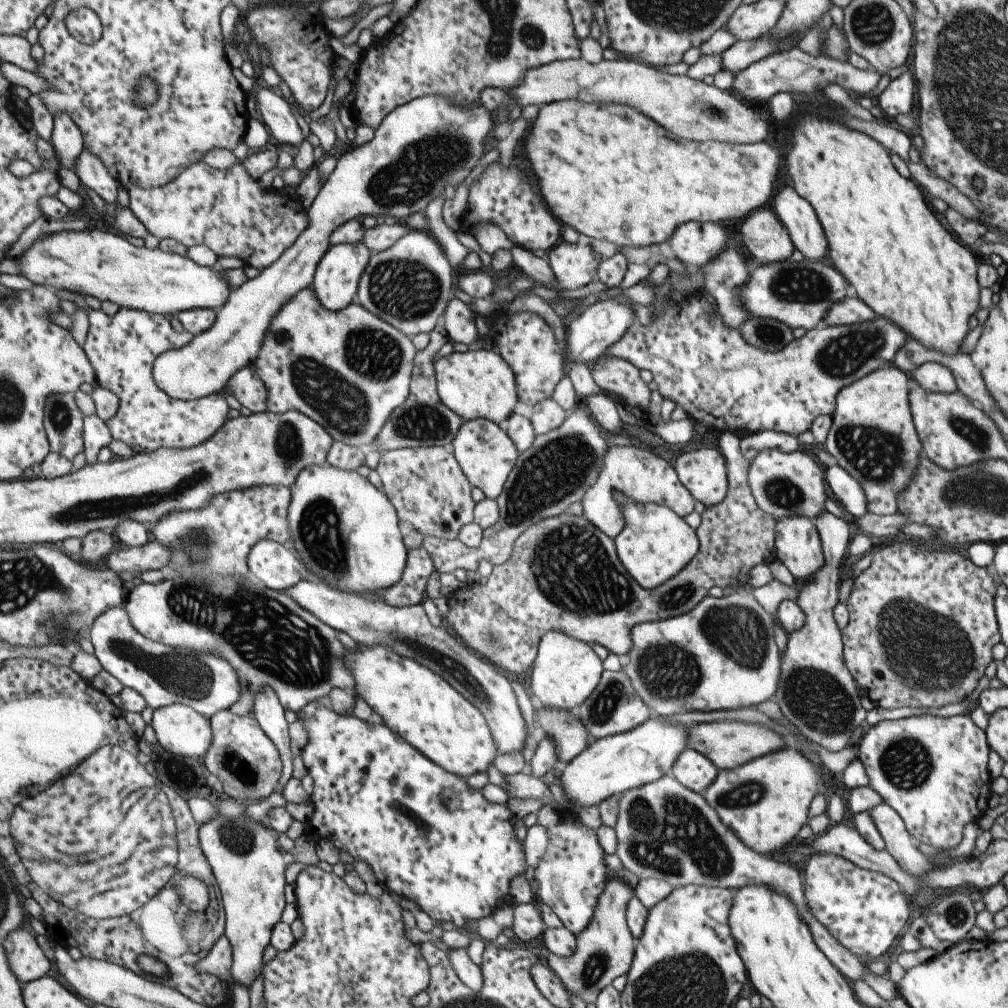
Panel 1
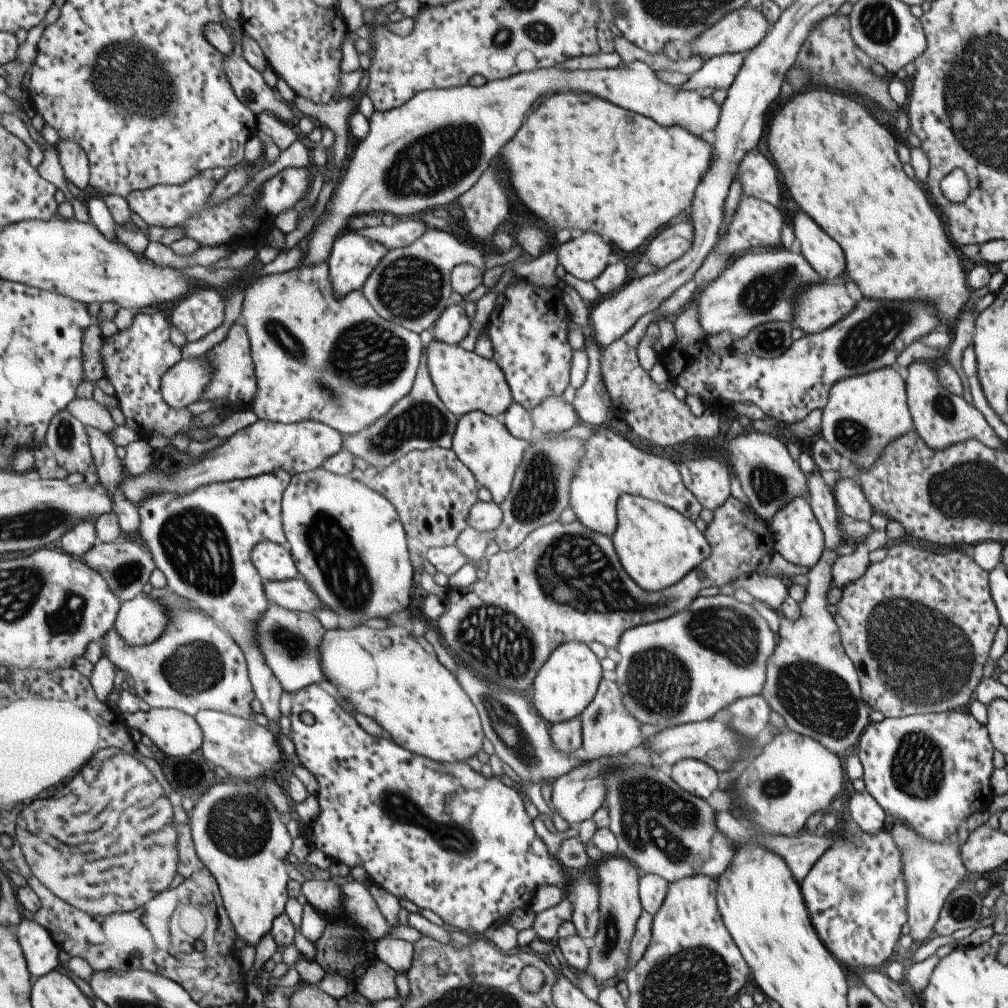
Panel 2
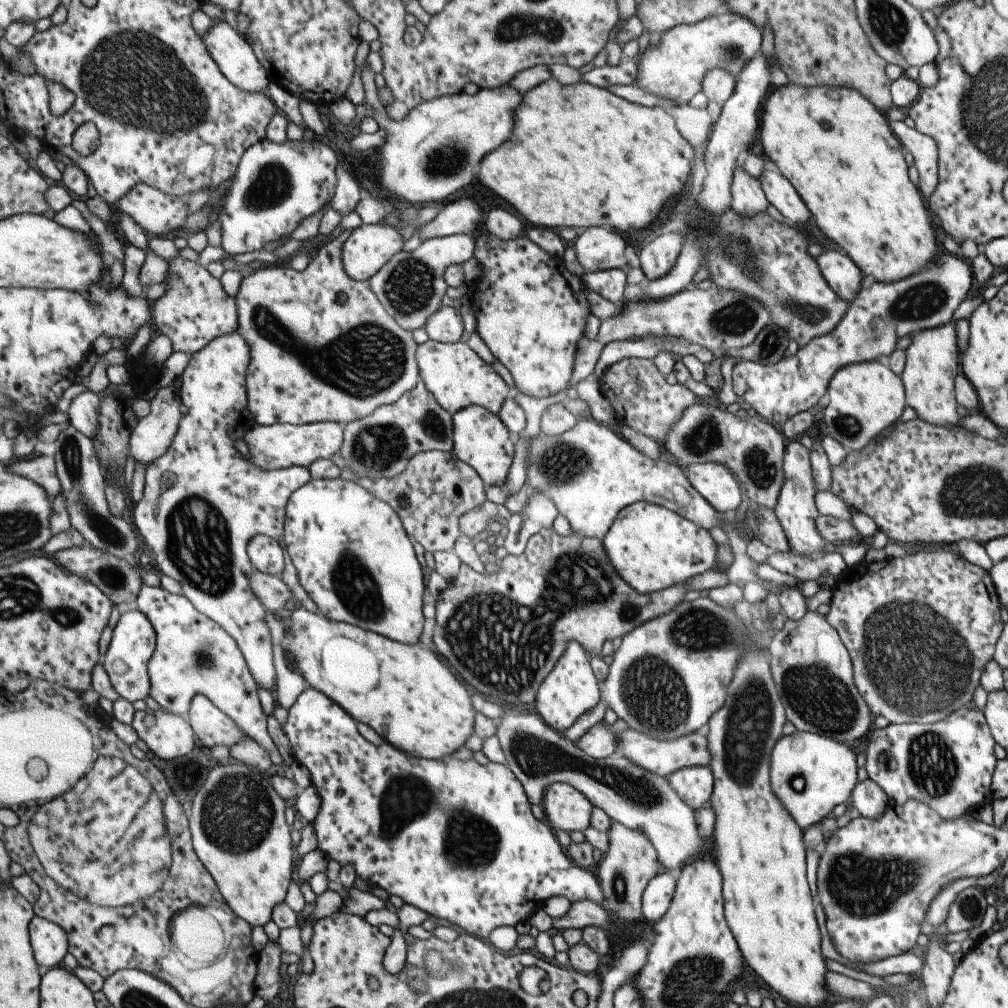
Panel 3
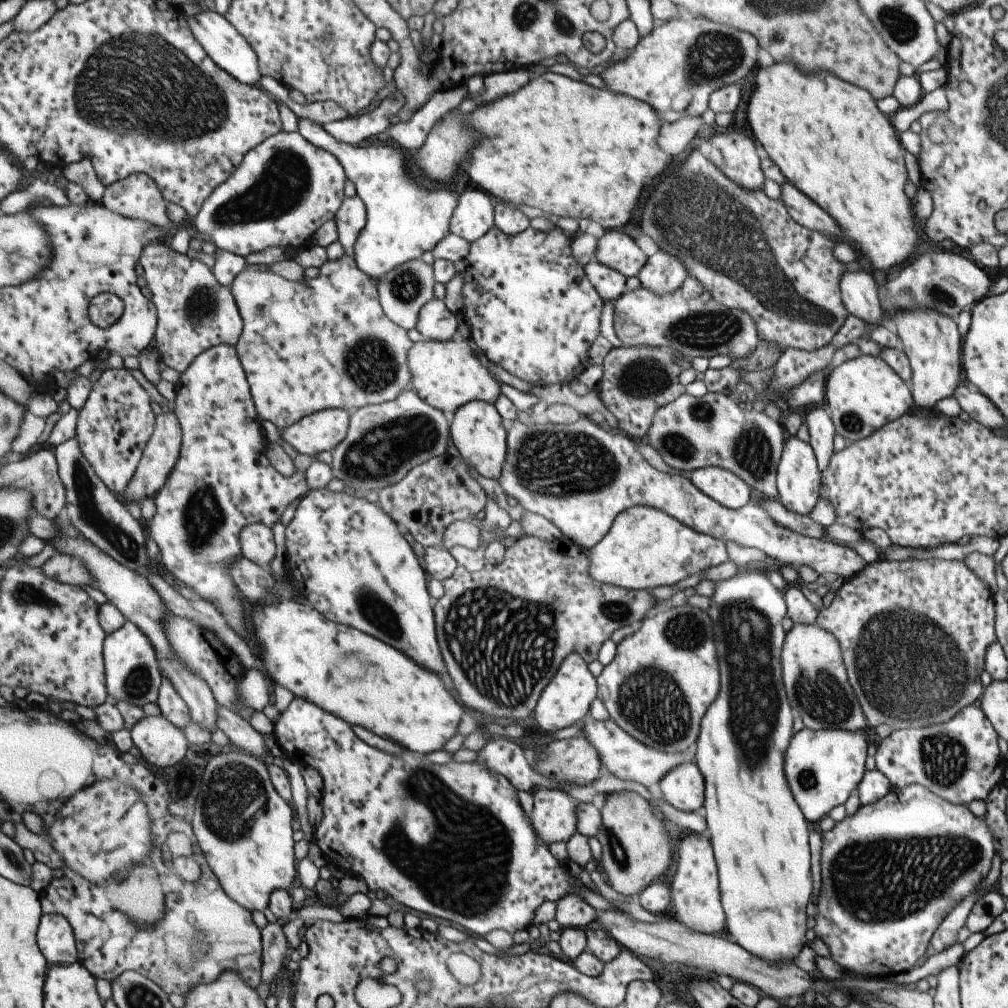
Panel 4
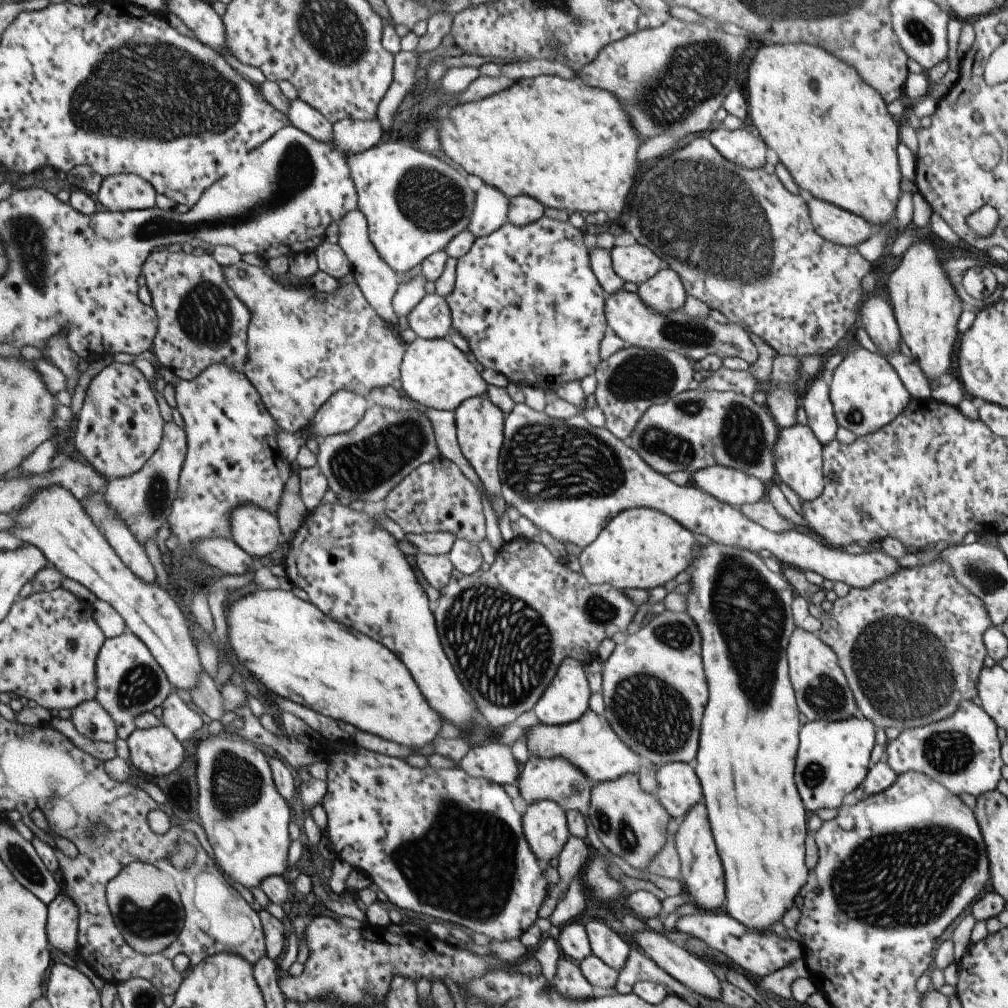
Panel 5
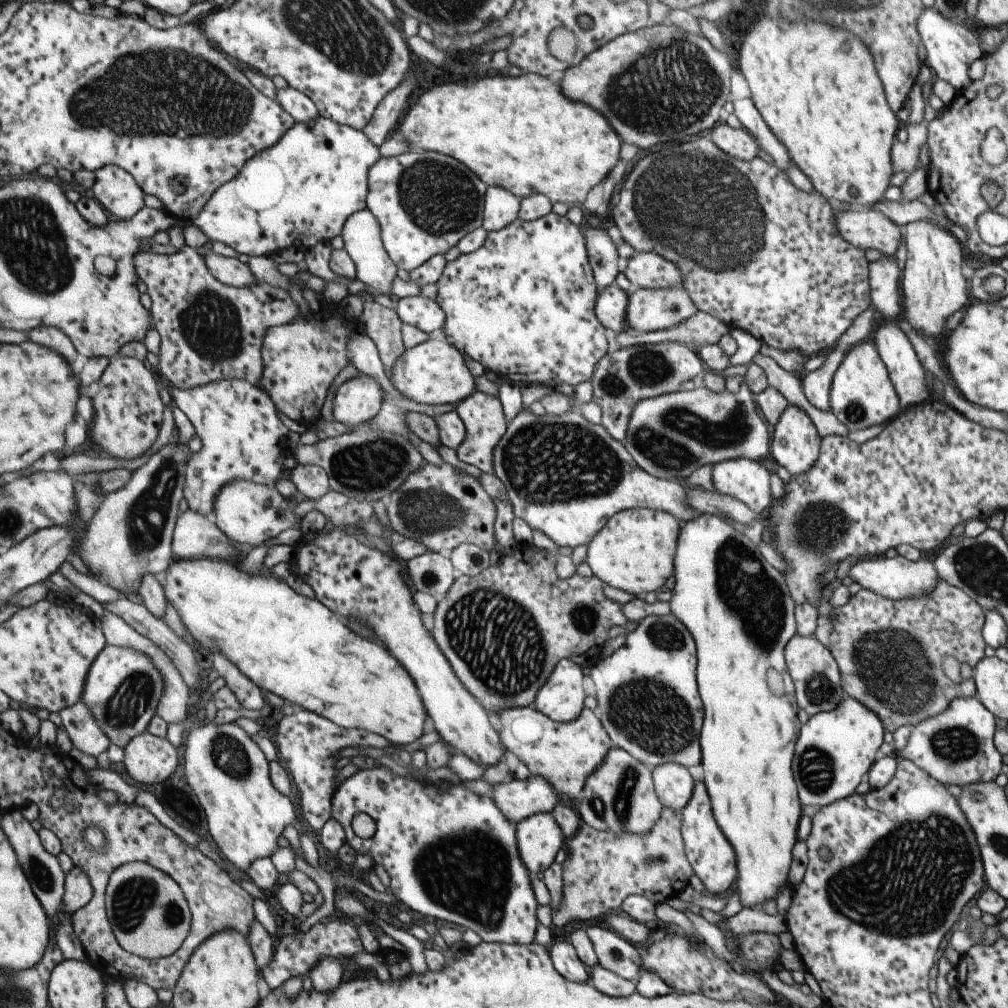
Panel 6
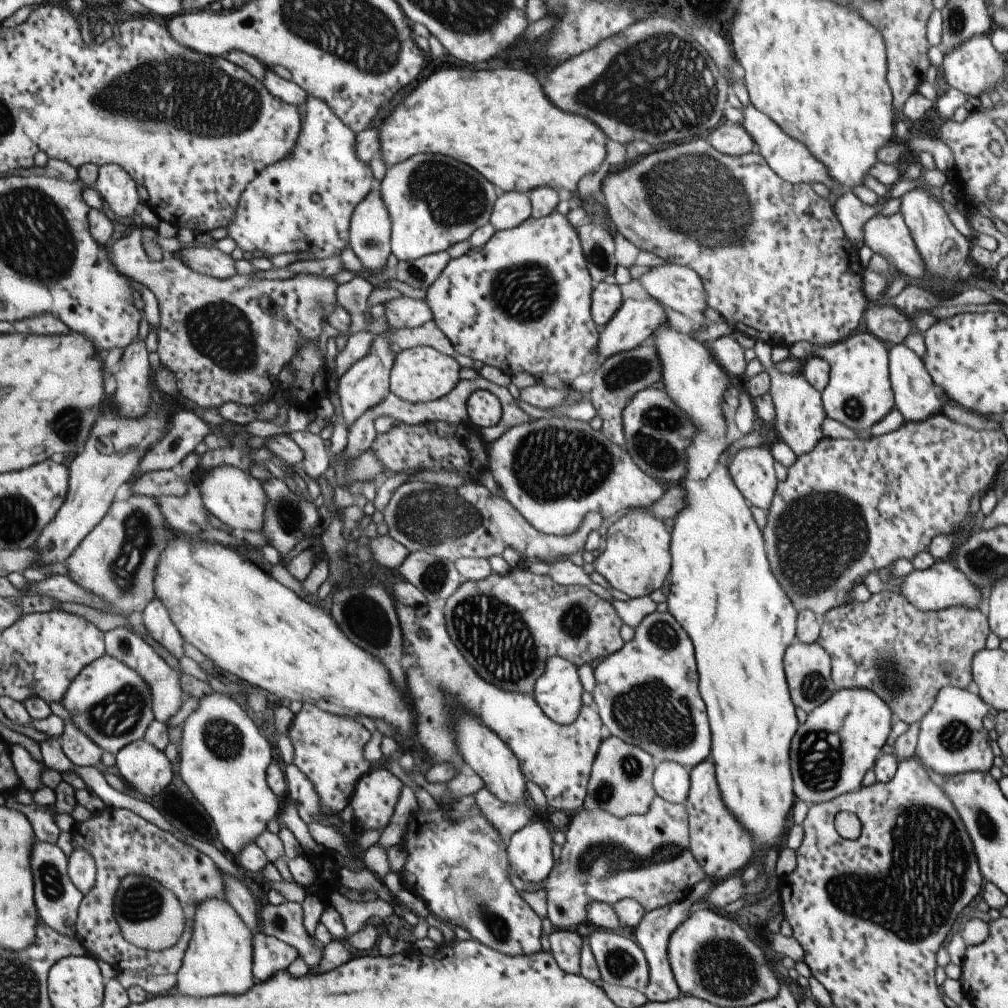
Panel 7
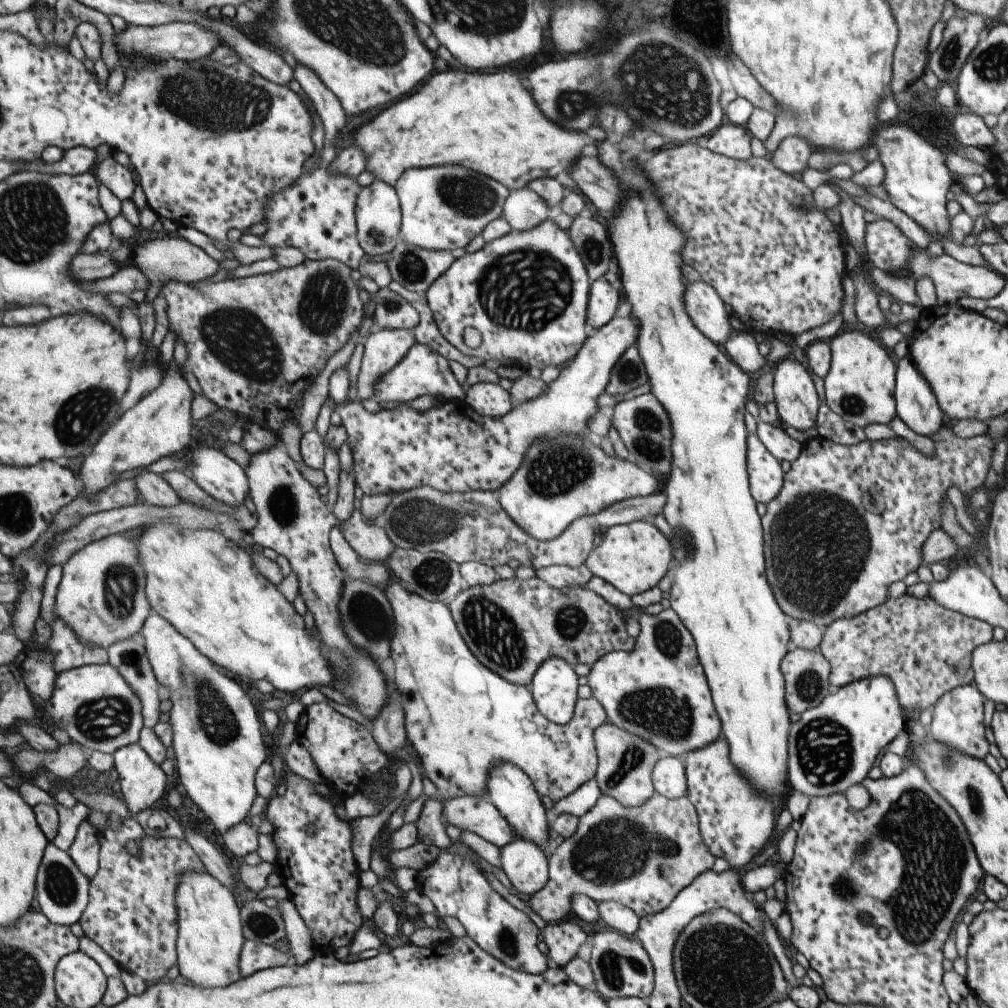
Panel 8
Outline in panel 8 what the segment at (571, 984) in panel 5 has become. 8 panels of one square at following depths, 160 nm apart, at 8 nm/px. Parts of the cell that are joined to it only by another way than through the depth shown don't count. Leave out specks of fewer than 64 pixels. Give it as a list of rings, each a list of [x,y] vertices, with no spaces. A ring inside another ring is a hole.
[[[569,920],[557,924],[547,923],[542,928],[541,935],[547,945],[547,955],[561,968],[576,957],[579,946],[587,937],[575,922]]]

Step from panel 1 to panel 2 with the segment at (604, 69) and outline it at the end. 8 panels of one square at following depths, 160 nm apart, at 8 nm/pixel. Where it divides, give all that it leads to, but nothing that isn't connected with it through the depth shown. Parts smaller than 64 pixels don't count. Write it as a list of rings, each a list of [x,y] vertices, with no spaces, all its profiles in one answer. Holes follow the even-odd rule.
[[[633,61],[629,64],[621,64],[614,69],[605,69],[605,70],[577,70],[577,71],[563,71],[555,67],[548,69],[539,69],[535,68],[532,71],[521,71],[513,76],[508,76],[504,79],[494,80],[494,81],[485,81],[483,85],[478,87],[471,87],[467,84],[460,87],[449,87],[448,89],[429,89],[426,91],[418,92],[414,94],[405,104],[395,107],[394,109],[388,111],[373,111],[368,119],[369,131],[365,138],[360,140],[360,143],[355,146],[353,150],[353,156],[349,160],[346,169],[344,169],[343,180],[340,182],[338,189],[331,195],[332,205],[326,217],[315,227],[313,226],[308,242],[308,250],[306,251],[306,257],[303,258],[301,267],[306,267],[307,265],[314,265],[327,260],[329,256],[330,248],[332,247],[335,236],[337,232],[343,227],[347,227],[347,221],[350,217],[361,216],[363,214],[371,214],[374,212],[391,212],[399,218],[411,217],[412,214],[417,214],[418,212],[426,212],[429,210],[436,209],[438,207],[447,206],[447,204],[455,204],[458,196],[461,196],[466,190],[469,190],[475,184],[475,181],[479,178],[480,174],[485,172],[485,169],[495,161],[499,149],[508,141],[511,140],[511,137],[516,133],[516,130],[521,126],[521,123],[524,121],[527,113],[529,112],[528,108],[531,108],[531,104],[539,98],[549,92],[556,93],[557,91],[577,91],[577,92],[586,92],[593,96],[601,97],[603,100],[608,100],[611,104],[617,105],[618,107],[627,109],[628,111],[635,111],[637,114],[643,115],[644,117],[649,117],[651,120],[654,120],[657,124],[663,125],[664,127],[670,127],[671,125],[681,125],[689,134],[698,138],[698,136],[706,130],[713,131],[715,125],[717,124],[720,105],[715,104],[709,97],[703,98],[700,96],[699,91],[681,91],[678,87],[674,87],[664,82],[658,81],[654,76],[654,72],[642,63],[641,61]],[[206,353],[191,360],[180,359],[165,371],[160,383],[160,395],[163,397],[164,403],[169,405],[169,408],[185,409],[188,404],[198,400],[198,396],[207,384],[211,372],[210,363],[204,360],[205,355]]]

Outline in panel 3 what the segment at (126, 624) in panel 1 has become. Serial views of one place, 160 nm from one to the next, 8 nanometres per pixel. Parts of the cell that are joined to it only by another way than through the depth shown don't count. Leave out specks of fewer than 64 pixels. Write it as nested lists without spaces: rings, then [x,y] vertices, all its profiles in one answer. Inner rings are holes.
[[[141,583],[135,602],[137,610],[147,618],[155,635],[147,666],[150,682],[148,696],[168,713],[185,718],[193,696],[202,694],[225,716],[234,720],[245,736],[262,746],[270,754],[271,763],[283,765],[265,729],[267,715],[258,701],[257,684],[235,641],[218,624],[202,615],[183,595],[174,595],[159,586]]]

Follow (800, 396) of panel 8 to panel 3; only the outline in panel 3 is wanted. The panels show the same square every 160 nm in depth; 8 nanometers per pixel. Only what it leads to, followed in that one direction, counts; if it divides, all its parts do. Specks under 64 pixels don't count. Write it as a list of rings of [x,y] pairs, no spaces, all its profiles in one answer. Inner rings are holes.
[[[793,440],[784,446],[781,468],[783,480],[773,509],[788,540],[791,552],[807,556],[819,553],[837,553],[843,558],[846,567],[855,567],[857,563],[861,563],[867,551],[863,542],[856,547],[834,546],[819,536],[814,525],[815,517],[818,515],[814,503],[814,494],[817,490],[811,474],[808,450],[798,440]]]

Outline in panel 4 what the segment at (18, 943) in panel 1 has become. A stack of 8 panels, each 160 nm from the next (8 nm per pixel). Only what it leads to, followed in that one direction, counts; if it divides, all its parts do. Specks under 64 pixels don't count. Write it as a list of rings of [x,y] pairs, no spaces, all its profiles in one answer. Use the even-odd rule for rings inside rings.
[[[44,914],[38,932],[38,942],[53,965],[72,965],[79,961],[73,925],[66,916]]]

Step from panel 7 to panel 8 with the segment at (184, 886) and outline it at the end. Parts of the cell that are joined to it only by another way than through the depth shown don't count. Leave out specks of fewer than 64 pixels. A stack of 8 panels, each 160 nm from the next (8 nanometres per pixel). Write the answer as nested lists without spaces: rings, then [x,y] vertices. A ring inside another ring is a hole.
[[[132,813],[127,818],[121,818],[118,830],[110,826],[106,826],[103,831],[97,830],[97,838],[101,846],[100,870],[91,880],[89,905],[83,912],[80,926],[84,935],[99,945],[122,970],[139,976],[145,984],[157,982],[171,964],[175,965],[175,936],[179,935],[179,926],[175,924],[177,906],[173,906],[173,888],[177,890],[177,880],[181,874],[189,870],[203,872],[205,868],[185,840],[146,836]],[[129,842],[139,846],[137,856],[127,850]]]

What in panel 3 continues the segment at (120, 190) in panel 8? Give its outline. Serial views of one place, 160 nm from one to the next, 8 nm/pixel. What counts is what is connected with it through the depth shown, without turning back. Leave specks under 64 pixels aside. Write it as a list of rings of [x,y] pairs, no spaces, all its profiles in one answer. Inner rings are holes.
[[[137,183],[113,208],[133,217],[133,222],[153,237],[179,230],[188,215],[186,197],[169,195],[143,183]]]

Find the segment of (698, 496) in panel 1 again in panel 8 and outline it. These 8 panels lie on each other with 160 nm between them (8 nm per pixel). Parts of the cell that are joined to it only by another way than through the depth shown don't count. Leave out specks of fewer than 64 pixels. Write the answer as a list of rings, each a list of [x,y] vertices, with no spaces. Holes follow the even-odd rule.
[[[756,434],[746,436],[747,476],[753,500],[768,503],[780,490],[784,473],[779,461],[761,444]]]

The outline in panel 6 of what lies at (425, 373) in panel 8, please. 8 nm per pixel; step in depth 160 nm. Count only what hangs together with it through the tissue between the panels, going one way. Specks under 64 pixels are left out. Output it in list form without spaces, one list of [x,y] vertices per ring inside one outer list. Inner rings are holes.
[[[427,339],[406,348],[390,368],[390,383],[397,392],[414,403],[437,406],[464,399],[474,389],[474,380],[462,354],[447,342]]]

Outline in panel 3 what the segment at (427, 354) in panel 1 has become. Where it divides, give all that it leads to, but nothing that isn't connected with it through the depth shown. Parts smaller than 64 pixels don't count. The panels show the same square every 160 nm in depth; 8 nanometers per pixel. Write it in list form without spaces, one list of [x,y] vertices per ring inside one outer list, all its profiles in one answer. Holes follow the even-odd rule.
[[[423,383],[417,384],[404,392],[396,401],[388,405],[377,407],[367,416],[349,421],[343,425],[343,441],[337,454],[344,459],[345,467],[359,478],[370,478],[372,481],[384,478],[393,478],[399,474],[408,463],[408,460],[423,451],[449,452],[452,450],[452,418],[435,402],[430,392],[425,390]]]

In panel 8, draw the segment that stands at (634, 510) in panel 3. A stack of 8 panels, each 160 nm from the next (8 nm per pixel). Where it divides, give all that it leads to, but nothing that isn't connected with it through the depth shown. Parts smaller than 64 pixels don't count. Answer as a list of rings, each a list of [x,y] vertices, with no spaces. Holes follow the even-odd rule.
[[[639,519],[607,527],[600,542],[585,559],[585,566],[592,576],[598,576],[631,597],[655,587],[664,576],[671,556],[669,540],[649,520]]]

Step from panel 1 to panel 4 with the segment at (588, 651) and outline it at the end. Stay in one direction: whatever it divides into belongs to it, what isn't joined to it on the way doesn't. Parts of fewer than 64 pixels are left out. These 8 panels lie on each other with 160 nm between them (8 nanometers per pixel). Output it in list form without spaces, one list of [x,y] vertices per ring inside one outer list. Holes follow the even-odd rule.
[[[569,654],[561,661],[551,682],[541,691],[533,709],[533,718],[541,731],[553,732],[570,724],[581,722],[589,715],[592,700],[596,698],[596,678],[587,669],[587,663],[577,654]]]

